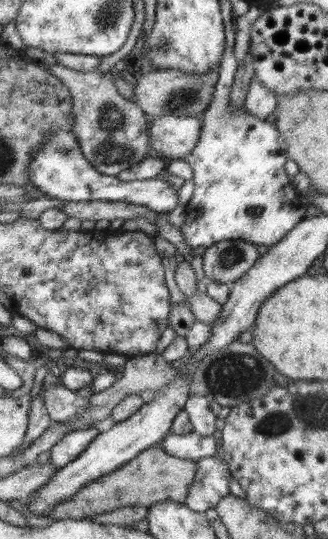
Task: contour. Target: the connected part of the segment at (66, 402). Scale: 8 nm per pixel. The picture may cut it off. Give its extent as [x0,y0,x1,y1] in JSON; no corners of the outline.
[40,384,90,422]

